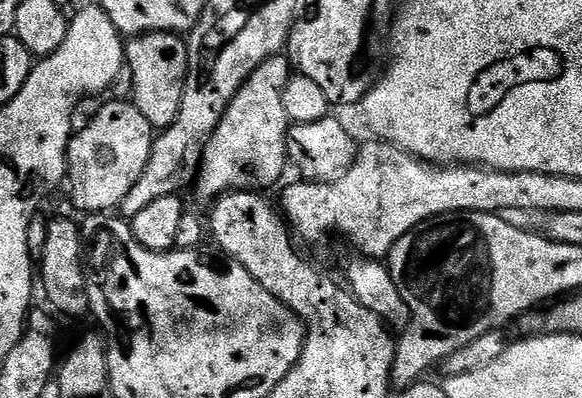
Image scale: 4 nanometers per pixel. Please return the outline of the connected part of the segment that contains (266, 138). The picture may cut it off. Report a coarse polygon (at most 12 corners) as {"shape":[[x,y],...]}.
{"shape":[[264,60],[202,149],[200,200],[268,190],[289,167],[282,94],[294,69]]}

